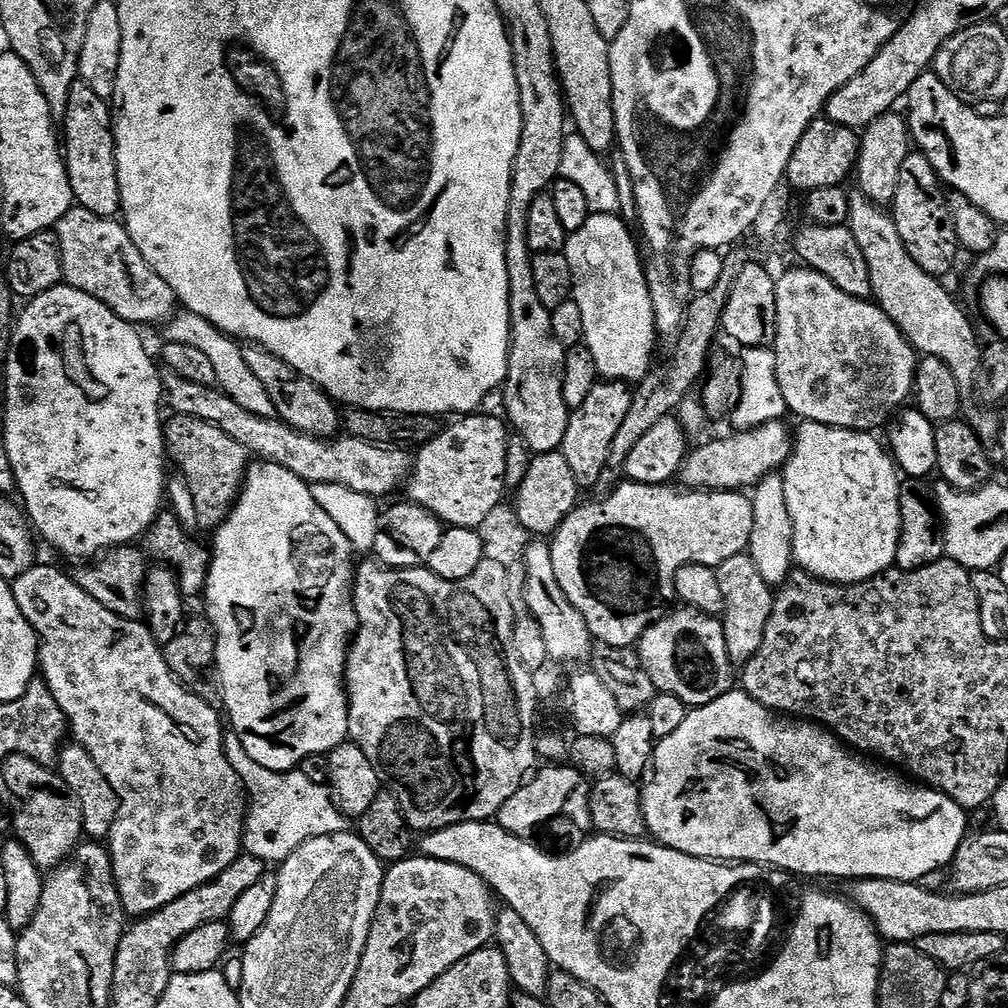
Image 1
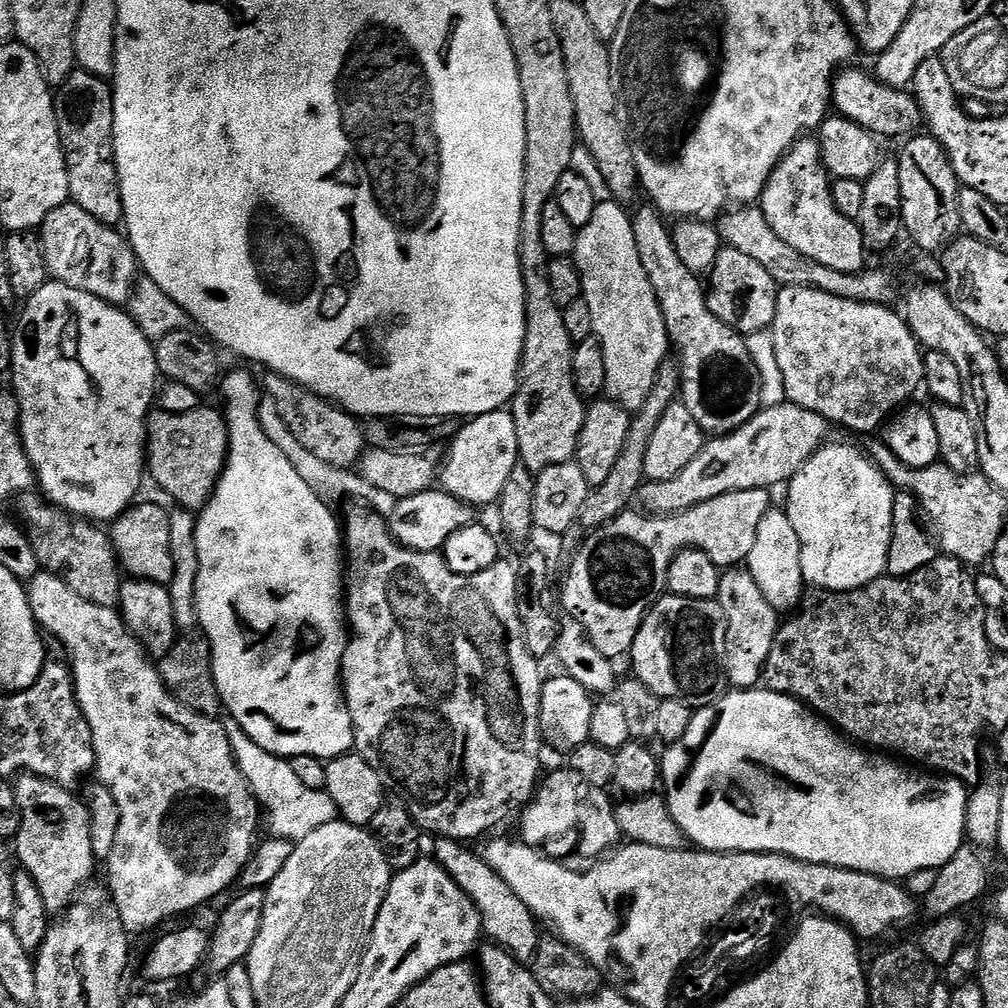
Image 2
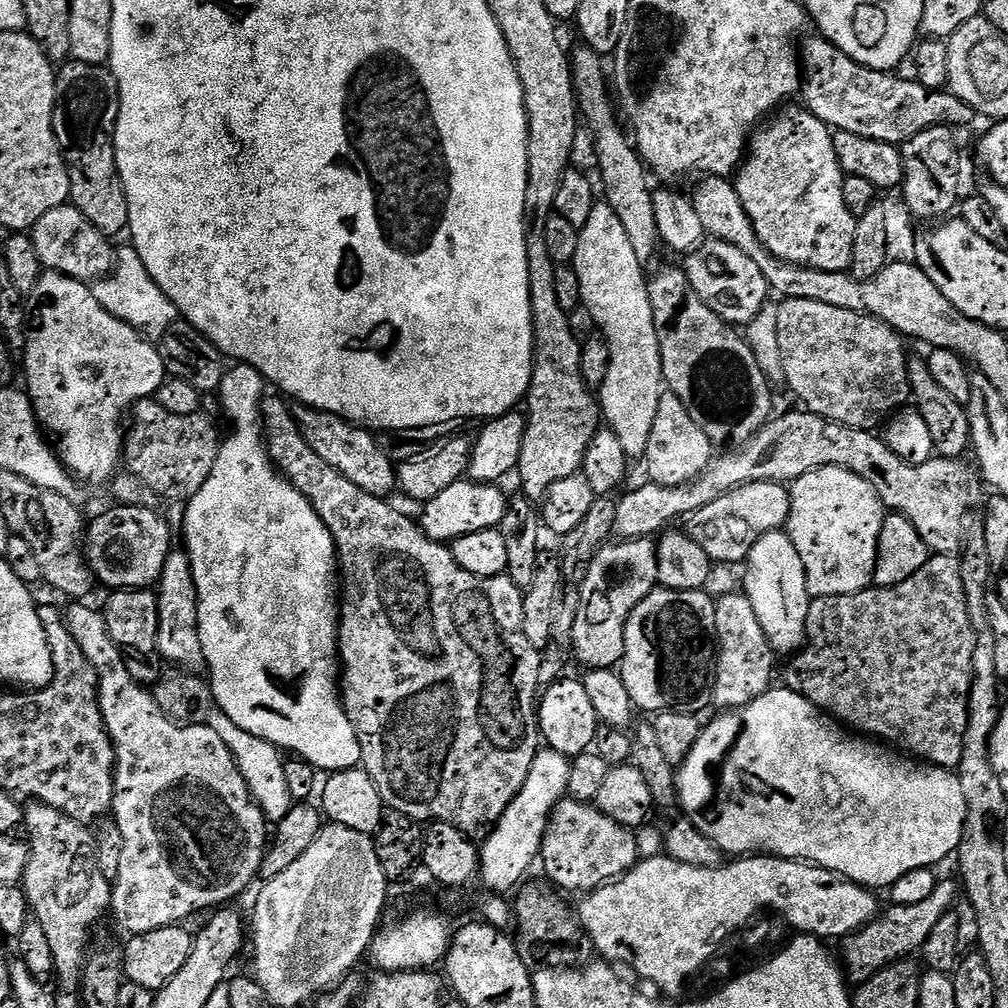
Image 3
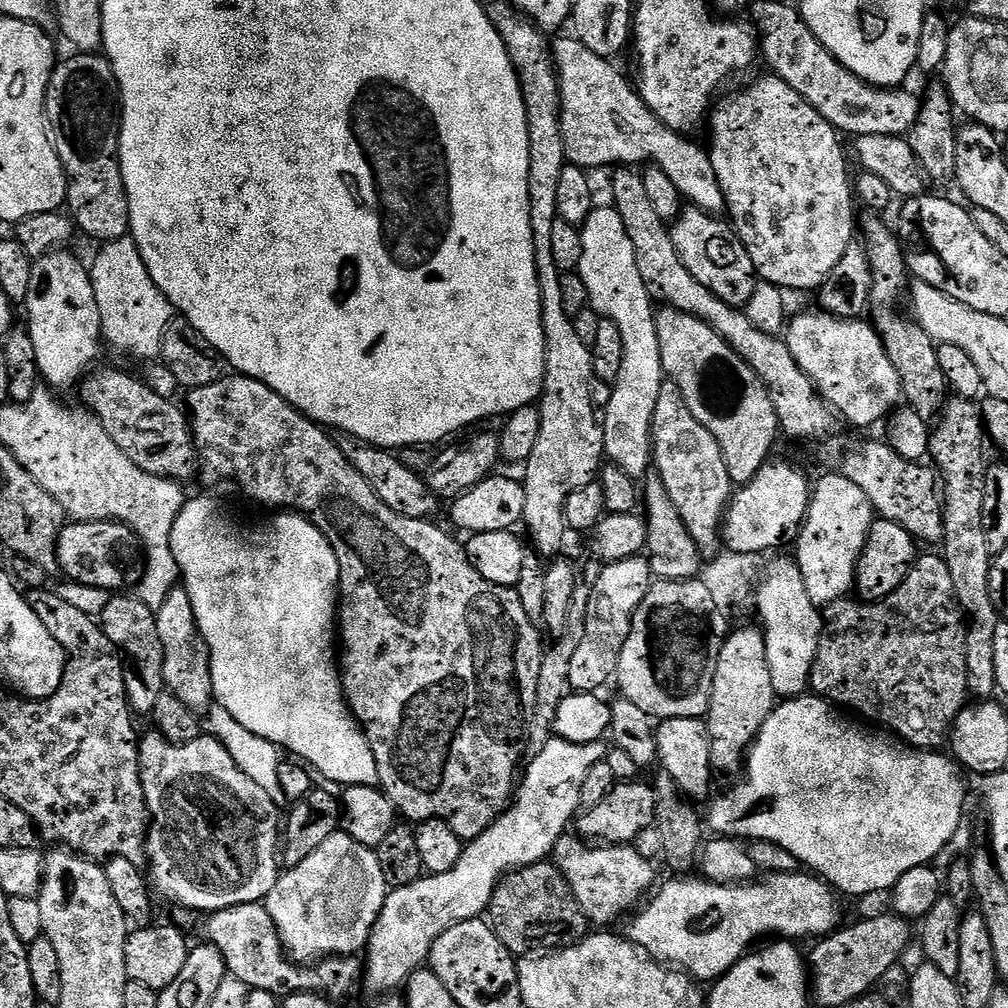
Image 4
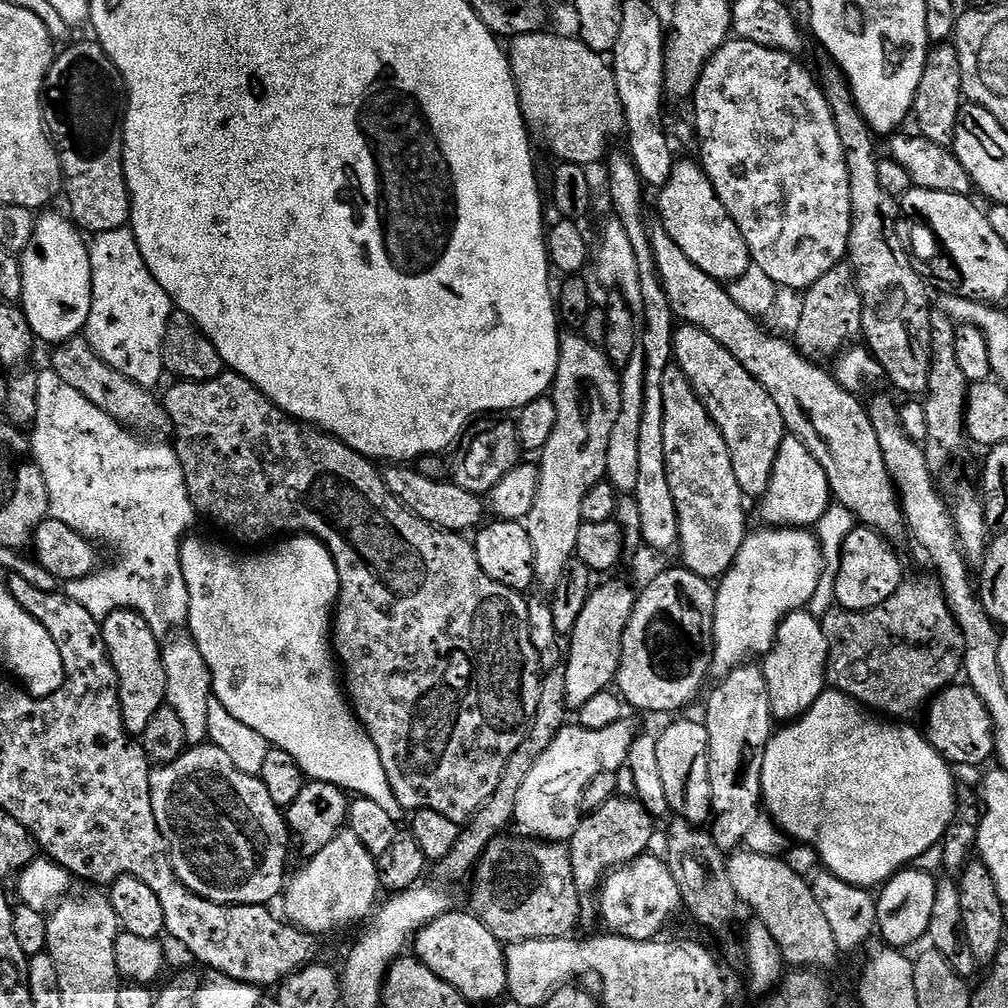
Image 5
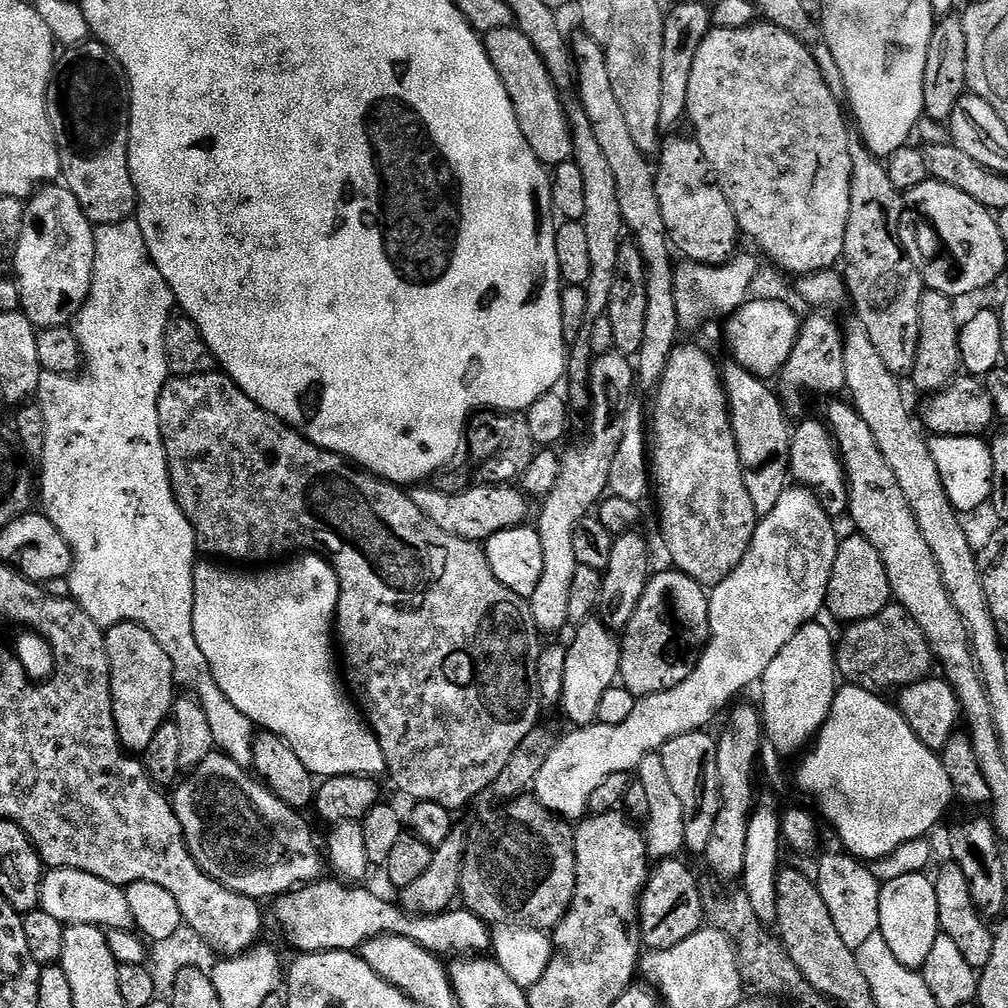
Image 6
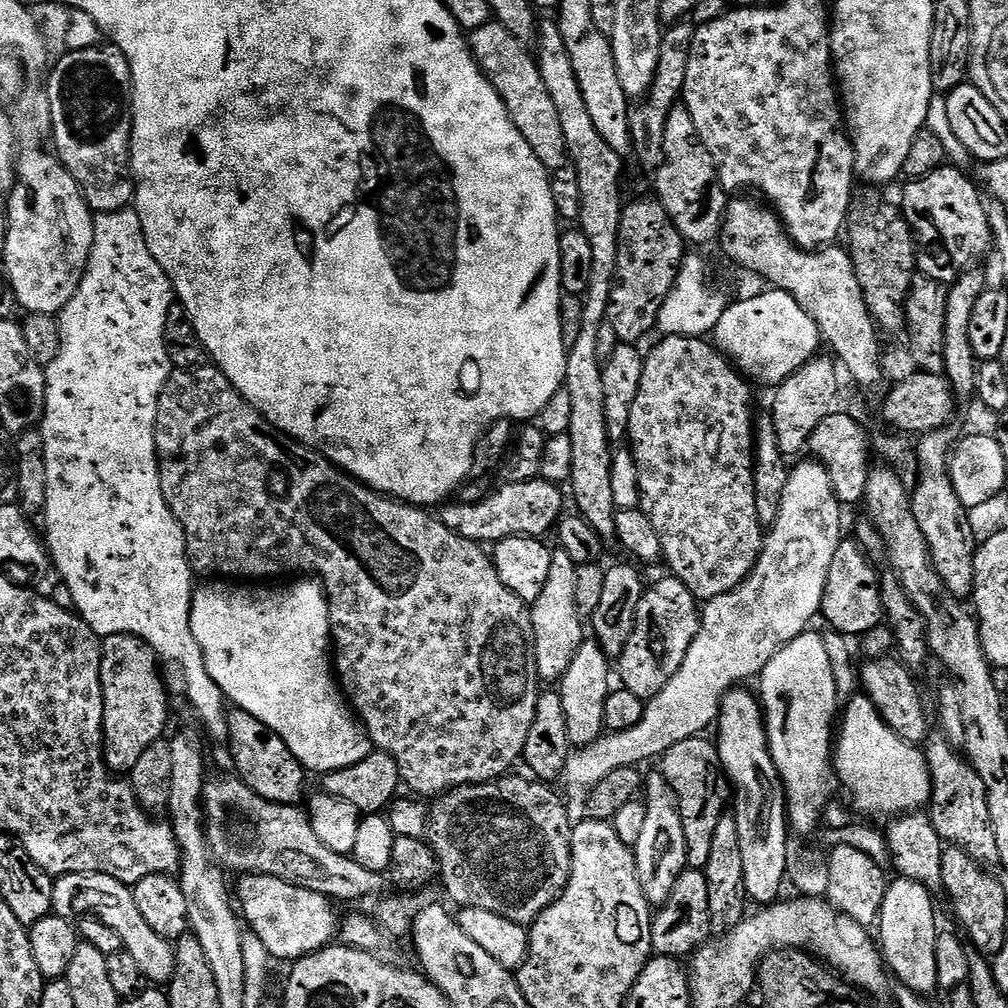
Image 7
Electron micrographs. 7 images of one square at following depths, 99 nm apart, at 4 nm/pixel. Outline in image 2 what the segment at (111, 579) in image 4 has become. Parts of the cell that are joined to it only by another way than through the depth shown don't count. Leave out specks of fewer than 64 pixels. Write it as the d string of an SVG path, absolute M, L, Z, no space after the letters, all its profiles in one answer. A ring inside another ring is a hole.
M137 502L111 525L110 539L121 569L129 577L168 586L174 578L174 559L170 552L169 509L160 504Z

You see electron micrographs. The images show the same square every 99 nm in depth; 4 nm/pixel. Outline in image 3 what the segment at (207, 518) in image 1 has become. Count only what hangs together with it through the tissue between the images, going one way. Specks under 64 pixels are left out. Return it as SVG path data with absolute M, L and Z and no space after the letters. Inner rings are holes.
M149 398L139 400L134 405L134 416L136 421L132 424L130 431L124 437L123 463L128 464L127 471L142 481L145 488L152 491L153 497L164 500L181 500L187 502L192 499L202 486L206 486L206 478L214 470L214 462L220 453L222 443L222 432L216 429L216 424L208 416L200 412L171 412L159 404L159 399Z

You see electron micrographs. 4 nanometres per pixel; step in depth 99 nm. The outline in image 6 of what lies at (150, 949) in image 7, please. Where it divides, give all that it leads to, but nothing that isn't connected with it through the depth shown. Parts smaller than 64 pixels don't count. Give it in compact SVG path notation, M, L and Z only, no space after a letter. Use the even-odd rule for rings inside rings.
M48 868L44 874L44 880L40 883L40 907L39 911L58 918L62 925L89 924L95 928L110 929L133 927L132 915L126 902L125 889L118 884L111 884L102 878L94 878L94 874L86 874L82 870L73 868Z

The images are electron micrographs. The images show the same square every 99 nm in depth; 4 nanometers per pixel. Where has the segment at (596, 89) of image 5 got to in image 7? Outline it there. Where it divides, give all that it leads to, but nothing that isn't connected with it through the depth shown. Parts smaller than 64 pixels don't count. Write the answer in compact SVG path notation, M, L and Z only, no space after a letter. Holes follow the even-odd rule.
M490 22L470 33L470 47L472 57L476 59L484 76L507 106L514 126L518 126L522 138L530 142L530 150L538 154L544 168L560 168L568 160L566 138L562 138L558 110L554 110L554 101L550 99L550 94L546 90L546 82L542 82L536 57L529 49L528 52L524 49L527 48L525 41L514 38L514 34L506 30L506 26Z

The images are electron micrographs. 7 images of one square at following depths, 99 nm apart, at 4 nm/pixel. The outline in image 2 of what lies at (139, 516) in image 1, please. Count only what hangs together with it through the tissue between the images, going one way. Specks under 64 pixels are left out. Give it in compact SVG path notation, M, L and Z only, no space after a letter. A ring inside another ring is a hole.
M49 282L38 290L23 305L24 313L20 321L15 321L12 333L12 376L11 391L20 407L20 441L24 447L26 458L34 473L35 483L45 500L56 505L73 518L89 522L114 522L124 515L133 504L137 503L140 483L146 480L146 441L148 439L148 414L153 411L152 395L156 392L156 349L148 335L134 323L123 307L108 304L102 298L94 298L94 294L86 294L86 290L74 290L74 286L66 286Z

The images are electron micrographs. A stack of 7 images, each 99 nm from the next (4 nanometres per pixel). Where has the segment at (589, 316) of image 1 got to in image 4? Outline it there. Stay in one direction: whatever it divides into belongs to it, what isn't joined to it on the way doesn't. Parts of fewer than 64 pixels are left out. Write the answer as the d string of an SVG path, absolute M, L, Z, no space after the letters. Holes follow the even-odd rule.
M593 207L590 218L586 218L586 222L580 228L582 262L578 271L582 282L586 282L586 294L591 308L601 318L614 322L614 326L618 326L618 330L622 333L622 350L624 351L622 374L618 374L616 383L611 385L612 397L606 406L604 455L611 463L626 470L626 474L630 474L633 478L644 478L649 475L654 464L652 419L658 402L658 394L662 390L666 377L658 342L654 301L649 296L646 286L642 286L642 278L638 275L638 262L634 258L634 245L630 242L630 234L626 234L626 226L622 226L622 218L617 214L615 207L607 207Z

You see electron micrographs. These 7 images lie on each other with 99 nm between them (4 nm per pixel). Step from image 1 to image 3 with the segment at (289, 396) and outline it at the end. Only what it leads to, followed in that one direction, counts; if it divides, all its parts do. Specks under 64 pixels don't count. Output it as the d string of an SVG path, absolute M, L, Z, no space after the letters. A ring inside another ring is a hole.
M300 406L295 409L294 415L306 442L310 442L314 452L330 462L334 470L350 478L358 490L366 490L366 494L381 498L387 498L397 491L397 465L384 453L379 439L369 429L317 408Z

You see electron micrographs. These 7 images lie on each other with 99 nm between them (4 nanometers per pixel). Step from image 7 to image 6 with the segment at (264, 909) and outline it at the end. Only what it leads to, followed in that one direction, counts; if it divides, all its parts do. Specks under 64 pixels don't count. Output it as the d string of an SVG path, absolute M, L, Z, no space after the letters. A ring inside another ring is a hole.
M321 878L273 901L274 914L287 940L299 953L350 952L359 949L365 940L379 936L405 936L437 958L468 958L489 951L489 925L473 912L447 910L435 916L411 916L393 901L392 905L360 888L364 886L343 886L332 880Z

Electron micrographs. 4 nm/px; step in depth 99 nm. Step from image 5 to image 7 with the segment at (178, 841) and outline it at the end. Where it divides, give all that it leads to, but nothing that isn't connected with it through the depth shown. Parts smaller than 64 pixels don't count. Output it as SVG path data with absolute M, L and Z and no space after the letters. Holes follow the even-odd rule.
M235 775L216 776L213 780L211 777L204 786L202 807L208 850L212 853L212 858L217 865L229 873L232 871L236 872L235 874L272 875L274 878L284 879L296 887L304 887L311 892L322 894L333 902L360 900L363 896L372 896L383 884L386 884L385 877L381 873L366 870L366 866L358 866L358 862L352 859L351 855L343 856L330 850L330 846L322 846L318 834L314 834L311 820L299 807L263 800L261 796L254 794L254 790L250 790L250 786L246 786Z

